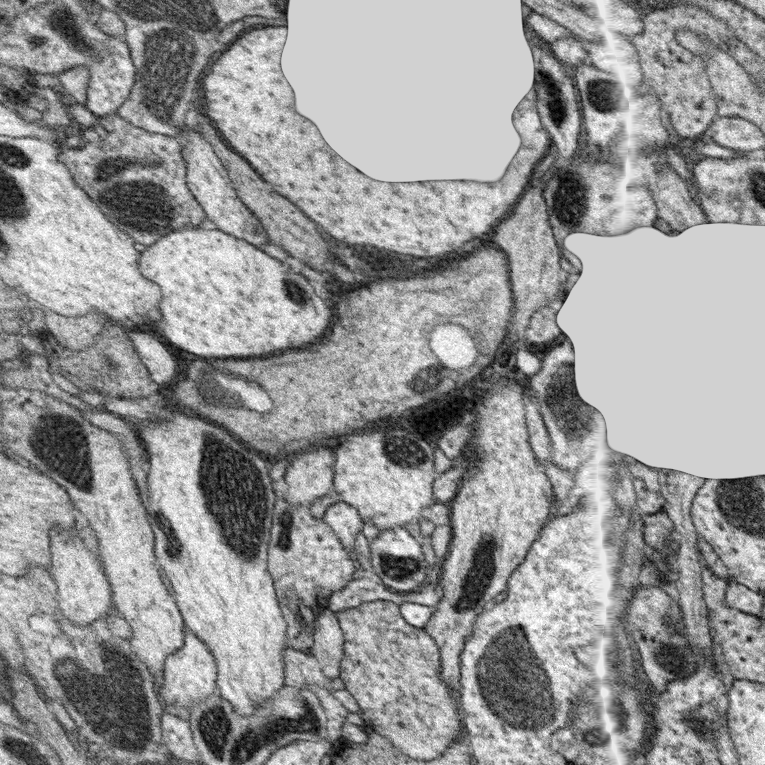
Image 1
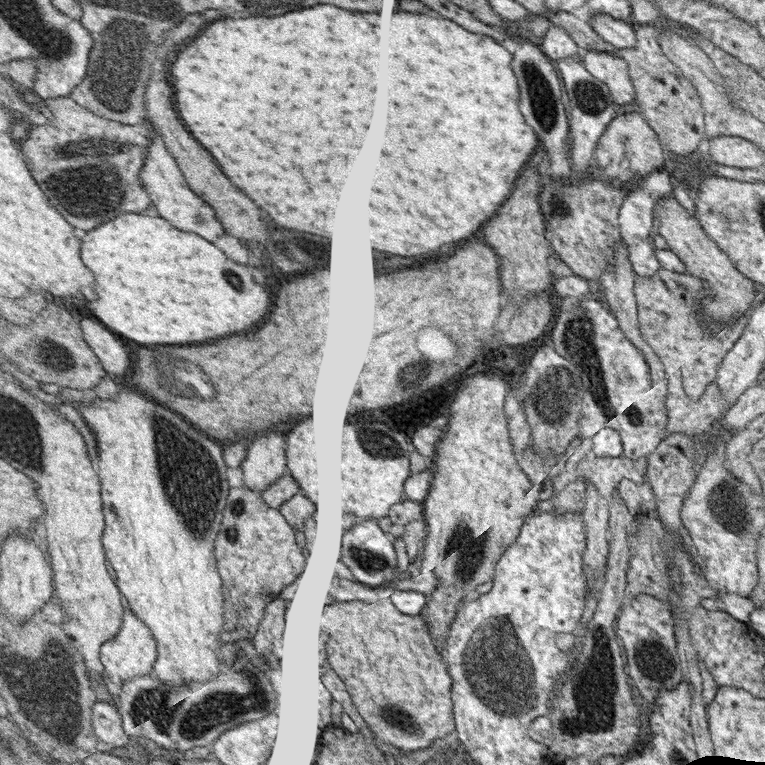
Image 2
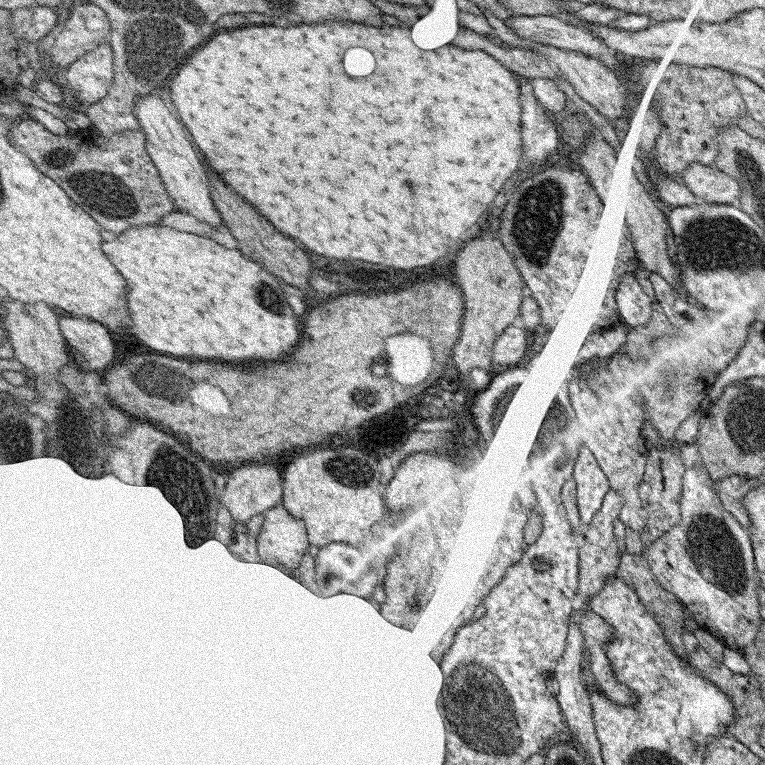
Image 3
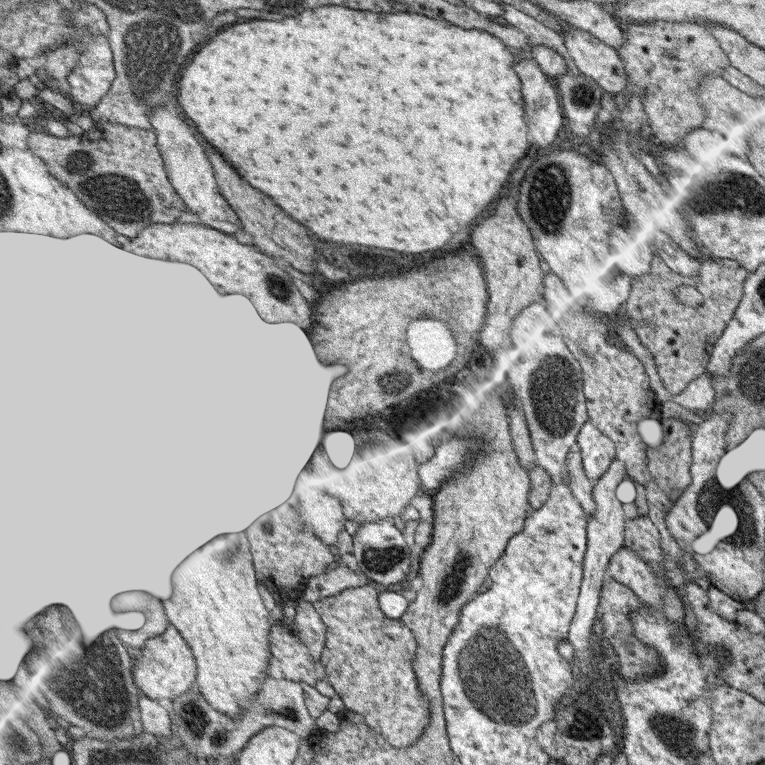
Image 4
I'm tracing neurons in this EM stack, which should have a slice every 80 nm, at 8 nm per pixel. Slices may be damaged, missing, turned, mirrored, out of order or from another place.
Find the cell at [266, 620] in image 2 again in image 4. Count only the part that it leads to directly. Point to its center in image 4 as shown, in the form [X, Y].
[309, 627]

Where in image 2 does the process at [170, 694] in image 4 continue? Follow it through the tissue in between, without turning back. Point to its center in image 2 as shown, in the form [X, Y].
[134, 654]

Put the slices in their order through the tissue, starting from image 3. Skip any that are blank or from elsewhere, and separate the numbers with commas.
3, 4, 1, 2

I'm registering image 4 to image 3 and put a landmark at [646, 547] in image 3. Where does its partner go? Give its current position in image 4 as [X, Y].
[661, 512]

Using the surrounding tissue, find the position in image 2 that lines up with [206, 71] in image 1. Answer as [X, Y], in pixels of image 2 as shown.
[173, 63]

